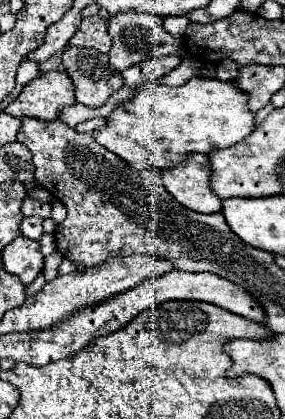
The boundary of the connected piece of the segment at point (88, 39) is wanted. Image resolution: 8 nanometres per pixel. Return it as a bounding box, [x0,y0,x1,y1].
[69,16,111,52]

